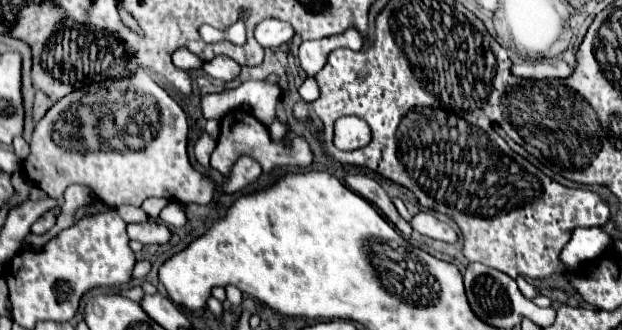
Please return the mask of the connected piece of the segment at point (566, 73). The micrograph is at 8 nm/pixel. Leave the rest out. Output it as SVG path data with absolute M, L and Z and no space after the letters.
M516 63L512 73L524 79L564 79L572 75L572 69L564 63Z

